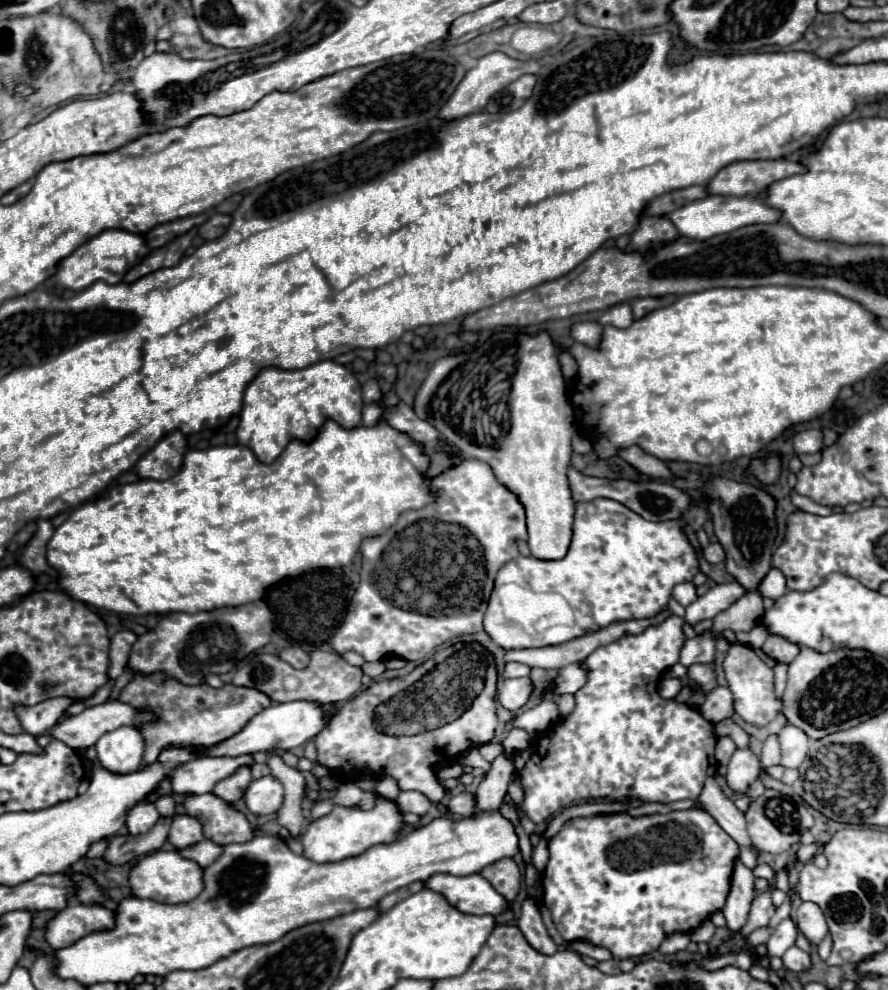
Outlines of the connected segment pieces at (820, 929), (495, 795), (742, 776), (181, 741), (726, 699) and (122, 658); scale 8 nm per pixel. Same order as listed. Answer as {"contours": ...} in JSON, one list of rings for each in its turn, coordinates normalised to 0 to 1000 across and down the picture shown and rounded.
{"contours":[[[[901,912],[896,918],[896,934],[899,940],[908,944],[914,955],[923,955],[923,951],[932,944],[932,934],[928,922],[917,912]]],[[[563,763],[556,771],[554,771],[554,777],[550,779],[550,783],[543,787],[543,791],[538,793],[538,799],[536,799],[536,809],[538,809],[538,815],[543,819],[559,819],[568,801],[570,801],[570,793],[574,789],[579,781],[579,773],[574,769],[572,763]]],[[[829,757],[820,771],[818,789],[820,795],[827,799],[840,799],[849,787],[856,783],[856,771],[854,765],[845,757]]],[[[153,682],[137,696],[133,708],[151,714],[173,716],[178,722],[173,730],[158,734],[160,742],[164,744],[164,761],[160,773],[164,773],[164,769],[173,769],[182,753],[243,753],[245,748],[268,740],[268,736],[273,736],[288,720],[306,712],[306,706],[291,696],[266,692],[252,692],[250,696],[241,696],[236,692],[209,694],[185,682]]],[[[809,694],[800,704],[795,704],[795,712],[788,714],[788,720],[800,728],[809,730],[822,726],[827,722],[827,704],[820,694]]],[[[146,635],[133,637],[126,643],[126,649],[124,649],[124,674],[122,674],[122,684],[126,688],[133,686],[137,682],[137,678],[142,676],[144,664],[146,664],[146,656],[149,656],[151,647],[153,647],[153,639],[146,637]]]]}

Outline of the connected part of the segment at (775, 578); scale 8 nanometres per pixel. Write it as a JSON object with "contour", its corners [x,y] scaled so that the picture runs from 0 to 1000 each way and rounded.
{"contour":[[[869,573],[863,583],[856,587],[856,591],[851,593],[851,597],[858,601],[858,603],[867,603],[867,605],[876,605],[881,603],[881,599],[885,599],[885,583],[878,575]]]}

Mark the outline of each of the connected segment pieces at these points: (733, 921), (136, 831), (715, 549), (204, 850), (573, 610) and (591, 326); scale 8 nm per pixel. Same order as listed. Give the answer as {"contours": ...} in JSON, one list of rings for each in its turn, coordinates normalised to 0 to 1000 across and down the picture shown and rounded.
{"contours":[[[[829,868],[824,880],[824,896],[818,906],[818,914],[813,918],[822,940],[831,940],[840,932],[847,908],[849,908],[849,884],[842,876],[838,876],[833,868]]],[[[158,809],[155,813],[151,813],[144,821],[144,827],[142,827],[142,835],[144,835],[144,841],[146,843],[162,843],[167,841],[173,831],[178,829],[178,819],[173,815],[173,811],[167,811],[167,809]]],[[[800,548],[795,555],[793,555],[793,565],[797,569],[811,569],[815,567],[815,555],[811,548]]],[[[225,849],[223,854],[214,854],[209,858],[203,858],[200,860],[207,868],[214,868],[218,872],[223,872],[227,878],[232,874],[236,874],[236,870],[241,870],[245,866],[245,862],[250,862],[250,856],[248,854],[241,854],[239,849]]],[[[669,504],[649,508],[646,542],[640,561],[633,567],[606,567],[601,563],[581,563],[559,581],[559,589],[545,621],[545,637],[568,656],[592,656],[637,649],[664,637],[673,637],[691,627],[736,623],[752,613],[759,591],[775,589],[788,577],[786,565],[768,538],[770,526],[734,528],[689,504]]],[[[653,324],[653,326],[646,326],[644,332],[642,332],[642,338],[651,346],[658,346],[658,348],[664,348],[664,351],[673,348],[676,336],[678,336],[678,328],[671,326],[671,324]]]]}

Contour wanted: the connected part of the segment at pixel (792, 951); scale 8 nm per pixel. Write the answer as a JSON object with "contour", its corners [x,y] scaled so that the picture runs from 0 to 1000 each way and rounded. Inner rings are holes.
{"contour":[[[890,957],[883,965],[881,965],[881,971],[883,971],[883,977],[894,981],[894,983],[903,983],[908,979],[914,977],[914,971],[912,971],[912,965],[905,963],[903,959],[899,957]]]}

